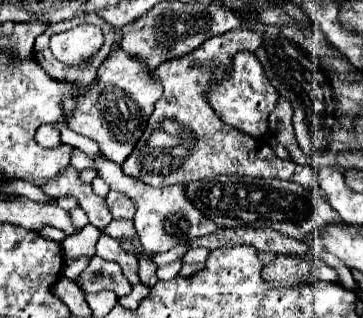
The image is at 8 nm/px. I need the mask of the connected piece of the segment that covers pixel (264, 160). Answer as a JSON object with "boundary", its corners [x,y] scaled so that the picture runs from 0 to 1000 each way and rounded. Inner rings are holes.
{"boundary":[[[658,88],[647,101],[620,101],[614,113],[587,113],[565,126],[537,164],[504,182],[477,182],[421,220],[427,252],[449,264],[449,302],[433,314],[427,346],[383,434],[372,472],[339,516],[339,541],[410,585],[466,585],[466,579],[521,579],[559,560],[625,553],[702,553],[702,560],[763,560],[791,572],[818,572],[829,585],[879,591],[873,535],[851,516],[824,522],[802,503],[769,503],[736,453],[697,453],[691,428],[625,403],[587,340],[559,314],[559,277],[581,264],[581,239],[614,239],[636,176],[647,164],[702,164],[719,138],[719,107],[697,94]]]}

